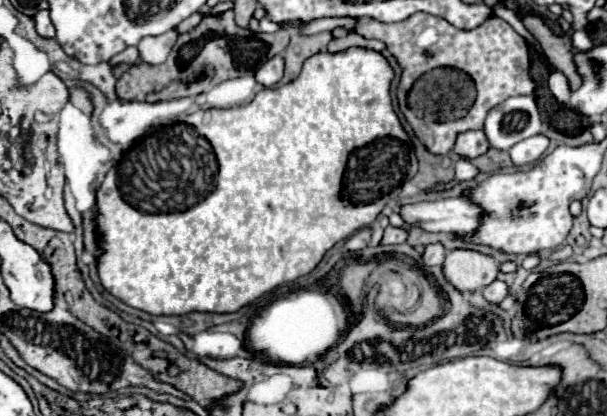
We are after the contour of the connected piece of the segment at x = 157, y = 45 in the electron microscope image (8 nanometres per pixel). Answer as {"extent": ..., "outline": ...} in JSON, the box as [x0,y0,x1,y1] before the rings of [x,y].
{"extent":[138,29,178,65],"outline":[[[172,29],[172,31],[166,31],[158,37],[146,37],[138,43],[138,51],[140,51],[140,59],[148,65],[158,65],[158,63],[164,63],[170,49],[174,47],[178,39],[178,31]]]}

